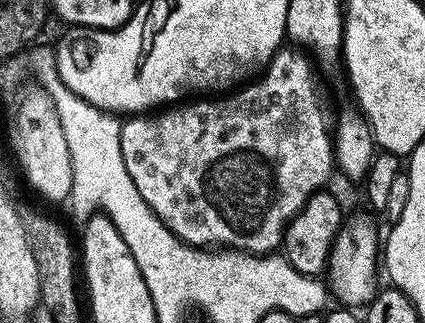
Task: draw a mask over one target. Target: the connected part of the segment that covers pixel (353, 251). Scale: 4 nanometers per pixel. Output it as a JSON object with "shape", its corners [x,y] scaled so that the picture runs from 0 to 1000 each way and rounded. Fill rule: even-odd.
{"shape":[[[864,656],[838,659],[812,669],[807,697],[800,700],[795,728],[781,755],[781,786],[772,805],[772,830],[767,836],[767,870],[776,885],[776,907],[784,923],[791,920],[802,947],[809,950],[849,950],[864,947],[875,923],[889,904],[889,879],[885,882],[885,820],[889,833],[889,811],[899,796],[899,734],[885,724],[885,697],[864,672]]]}

